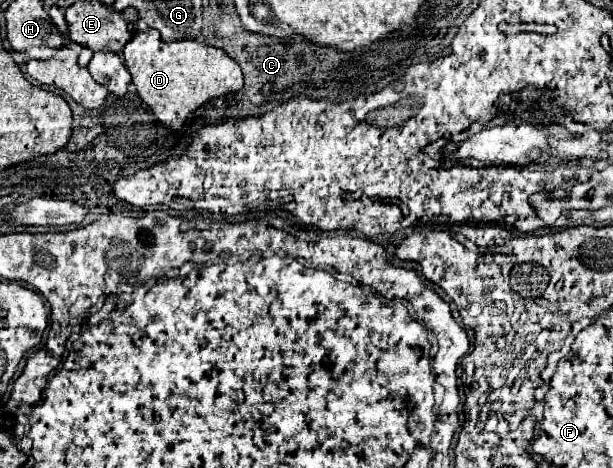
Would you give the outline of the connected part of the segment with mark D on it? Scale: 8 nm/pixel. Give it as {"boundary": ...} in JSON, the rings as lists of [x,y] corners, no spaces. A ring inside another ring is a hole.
{"boundary":[[[153,30],[137,32],[137,36],[125,44],[123,56],[141,100],[171,132],[183,128],[185,120],[189,120],[191,114],[205,102],[235,94],[243,88],[239,64],[233,62],[233,58],[229,58],[223,50],[203,46],[197,40],[177,40],[173,44],[165,44]]]}

